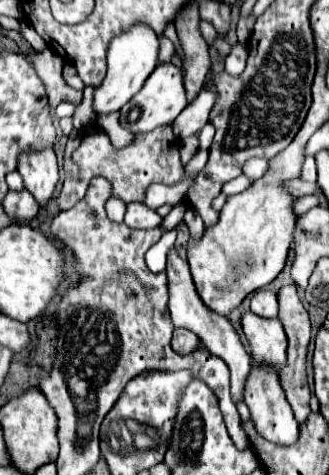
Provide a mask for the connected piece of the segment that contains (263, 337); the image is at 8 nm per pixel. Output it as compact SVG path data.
M253 312L241 316L241 328L251 344L251 358L277 370L287 362L287 338L277 318L261 318Z

